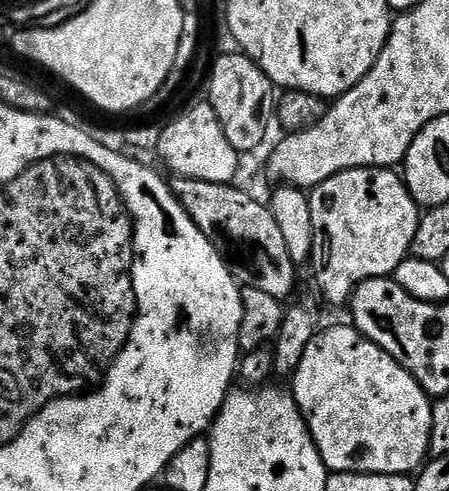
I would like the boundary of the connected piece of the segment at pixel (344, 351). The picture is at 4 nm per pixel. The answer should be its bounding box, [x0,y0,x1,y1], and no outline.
[290,325,433,475]

